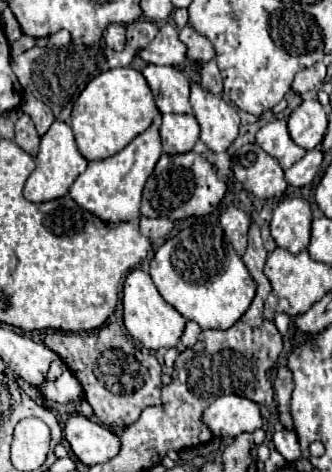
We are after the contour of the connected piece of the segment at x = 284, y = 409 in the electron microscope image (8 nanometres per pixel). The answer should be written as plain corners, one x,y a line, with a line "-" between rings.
286,366
278,368
276,380
274,380
274,392
276,392
276,404
278,404
278,418
286,430
292,430
292,418
290,418
290,396
292,396
292,374

